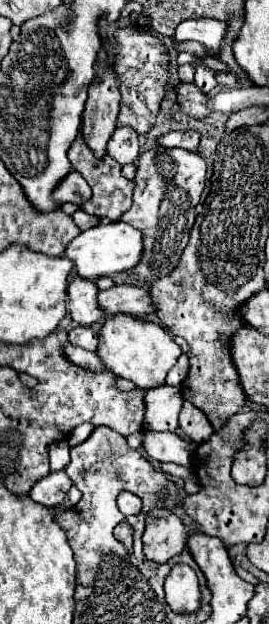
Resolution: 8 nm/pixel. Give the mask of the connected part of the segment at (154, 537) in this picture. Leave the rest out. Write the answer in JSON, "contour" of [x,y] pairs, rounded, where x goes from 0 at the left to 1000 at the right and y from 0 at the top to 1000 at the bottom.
{"contour":[[[580,813],[543,825],[535,886],[580,902],[617,902],[691,877],[691,848],[625,816]]]}

